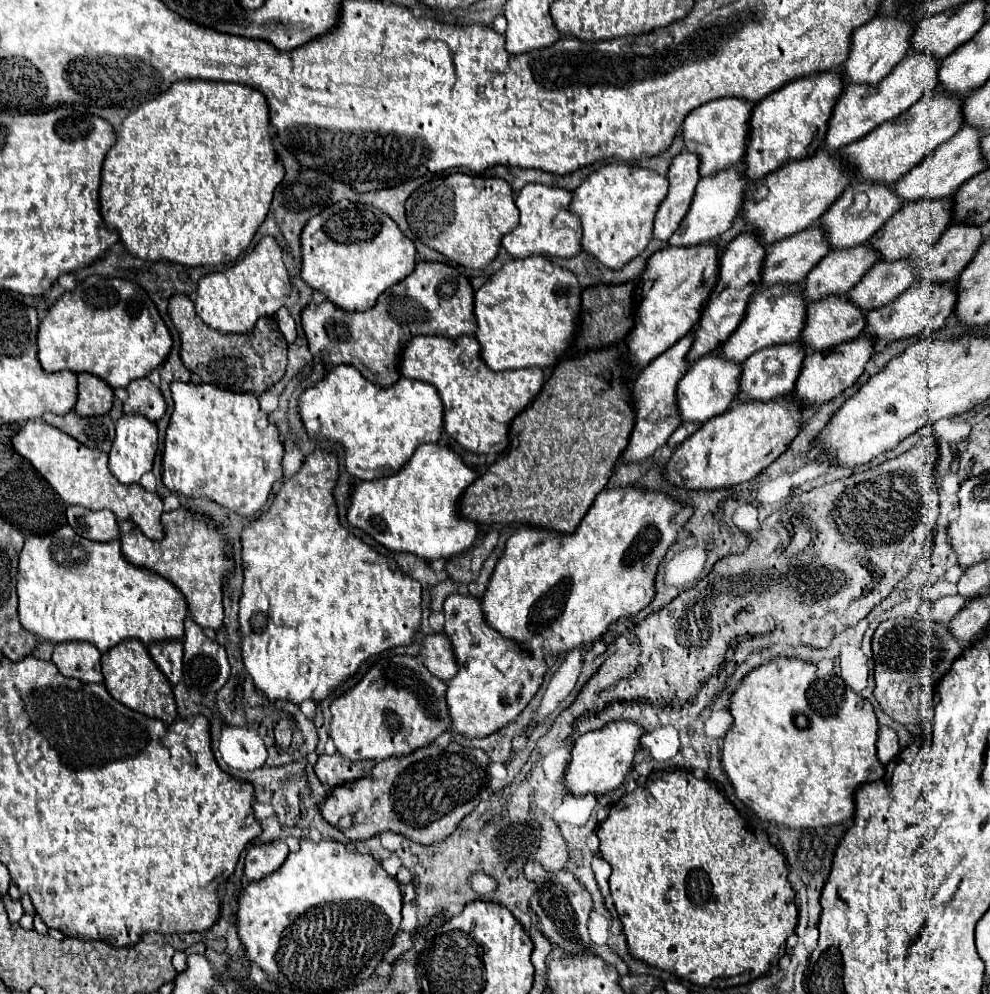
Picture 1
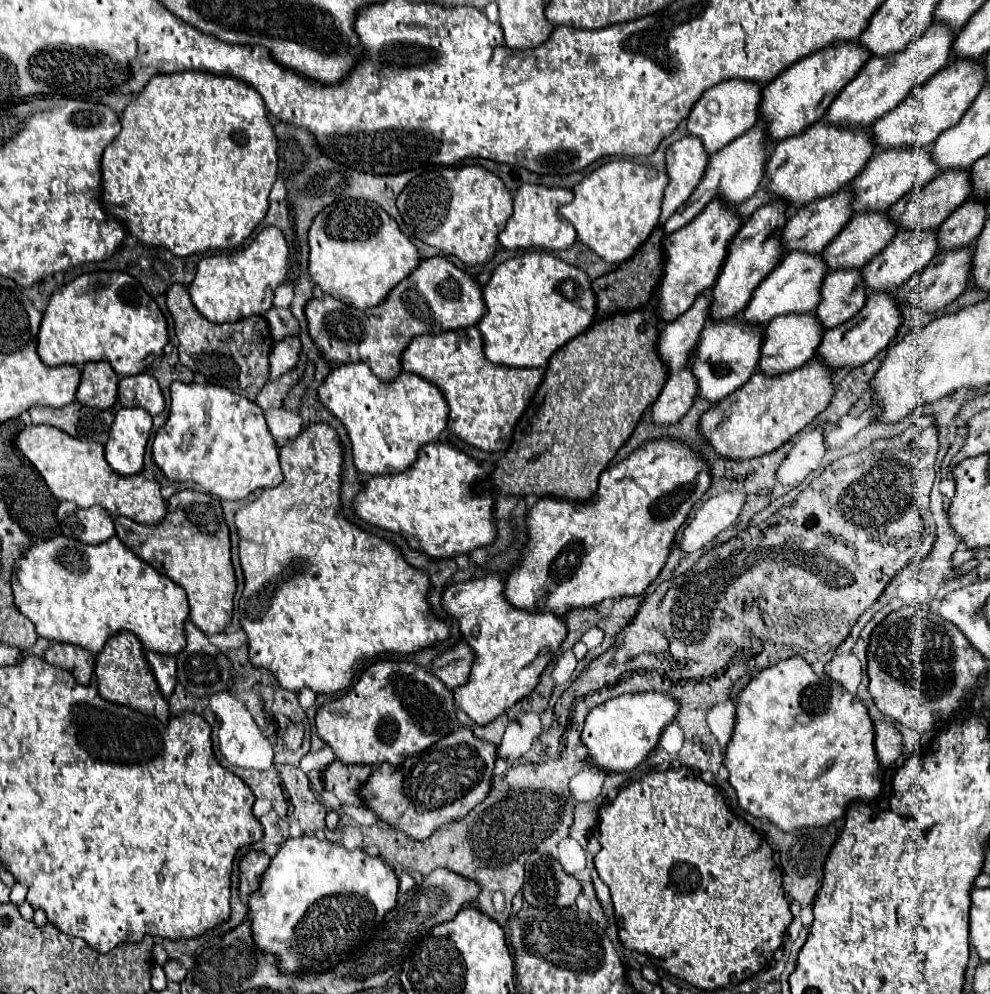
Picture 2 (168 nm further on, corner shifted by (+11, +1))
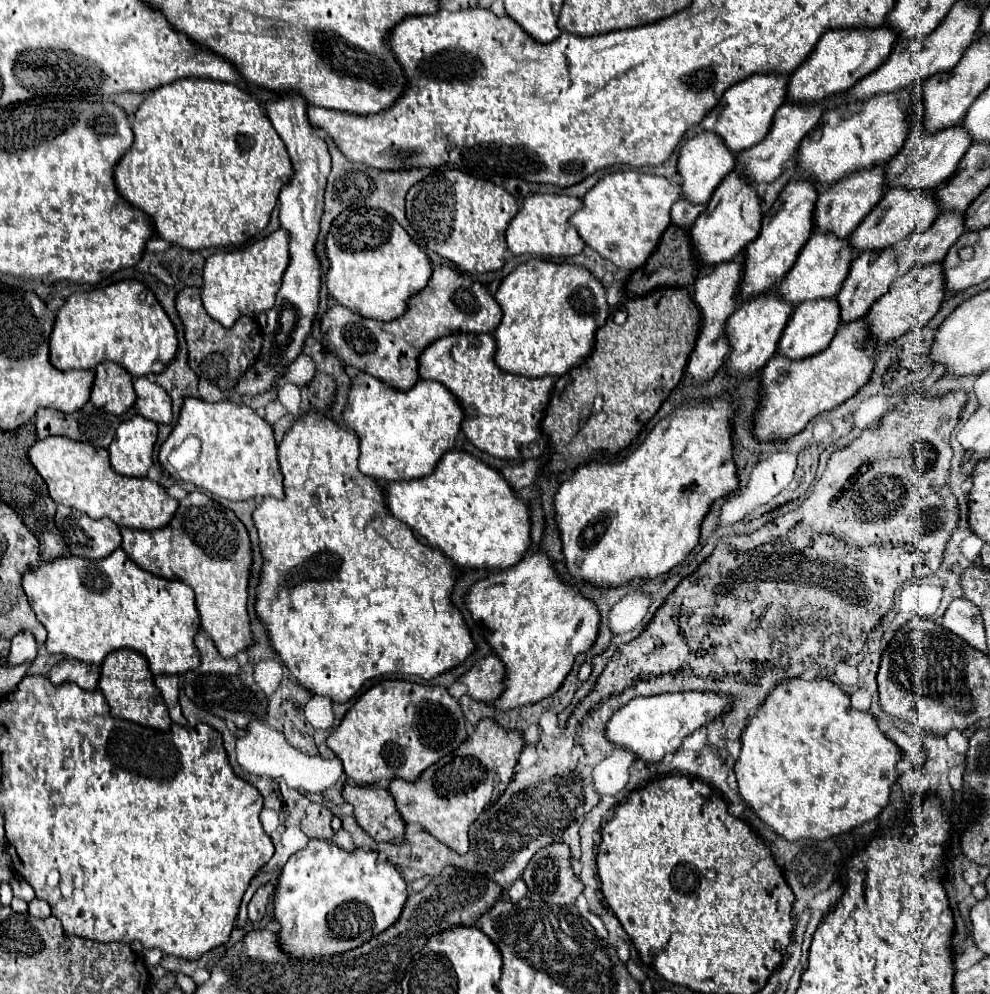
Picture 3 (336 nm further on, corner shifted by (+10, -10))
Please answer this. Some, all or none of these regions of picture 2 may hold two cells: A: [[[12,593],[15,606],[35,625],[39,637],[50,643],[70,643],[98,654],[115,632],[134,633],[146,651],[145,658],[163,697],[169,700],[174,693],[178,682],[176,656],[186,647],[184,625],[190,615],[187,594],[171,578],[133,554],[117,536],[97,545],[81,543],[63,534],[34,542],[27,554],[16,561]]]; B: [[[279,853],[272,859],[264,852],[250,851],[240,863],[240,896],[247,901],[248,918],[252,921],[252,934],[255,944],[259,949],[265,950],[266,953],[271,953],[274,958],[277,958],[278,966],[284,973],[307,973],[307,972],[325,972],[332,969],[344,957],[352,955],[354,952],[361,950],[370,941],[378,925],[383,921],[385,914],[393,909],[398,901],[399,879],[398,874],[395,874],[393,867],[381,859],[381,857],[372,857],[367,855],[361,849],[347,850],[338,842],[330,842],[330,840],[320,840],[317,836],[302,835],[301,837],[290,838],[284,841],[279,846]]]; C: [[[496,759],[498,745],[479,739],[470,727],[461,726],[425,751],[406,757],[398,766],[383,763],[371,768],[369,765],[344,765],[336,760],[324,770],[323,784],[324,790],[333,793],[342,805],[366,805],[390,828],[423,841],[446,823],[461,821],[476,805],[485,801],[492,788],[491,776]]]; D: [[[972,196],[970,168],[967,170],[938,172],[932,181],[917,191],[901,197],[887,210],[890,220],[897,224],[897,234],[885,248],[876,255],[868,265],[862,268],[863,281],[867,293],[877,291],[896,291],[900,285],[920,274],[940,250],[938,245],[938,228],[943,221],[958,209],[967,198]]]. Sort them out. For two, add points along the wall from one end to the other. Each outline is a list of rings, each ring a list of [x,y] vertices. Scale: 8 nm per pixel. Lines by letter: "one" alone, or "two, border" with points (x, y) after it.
A: two, border (146, 651), (151, 650), (175, 656)
B: two, border (271, 859), (261, 875), (257, 890), (246, 900)
C: two, border (374, 768), (359, 789), (359, 795), (365, 804)
D: two, border (937, 229), (922, 227), (898, 230)

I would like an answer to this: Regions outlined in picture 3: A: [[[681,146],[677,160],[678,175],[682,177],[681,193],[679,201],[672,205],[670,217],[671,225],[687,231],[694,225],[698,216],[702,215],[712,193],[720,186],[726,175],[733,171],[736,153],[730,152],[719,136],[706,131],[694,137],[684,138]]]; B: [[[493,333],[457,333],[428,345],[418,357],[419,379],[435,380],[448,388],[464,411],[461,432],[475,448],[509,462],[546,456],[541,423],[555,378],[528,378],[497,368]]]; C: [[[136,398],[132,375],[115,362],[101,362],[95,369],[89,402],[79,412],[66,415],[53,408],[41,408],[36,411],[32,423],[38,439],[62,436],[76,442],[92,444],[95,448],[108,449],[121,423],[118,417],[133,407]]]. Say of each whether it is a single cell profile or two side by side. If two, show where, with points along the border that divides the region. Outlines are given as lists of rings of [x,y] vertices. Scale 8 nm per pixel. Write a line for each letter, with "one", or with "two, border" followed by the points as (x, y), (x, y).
A: two, border (679, 201), (686, 200), (692, 204), (706, 204)
B: one
C: two, border (89, 402), (100, 409), (113, 413), (117, 417)

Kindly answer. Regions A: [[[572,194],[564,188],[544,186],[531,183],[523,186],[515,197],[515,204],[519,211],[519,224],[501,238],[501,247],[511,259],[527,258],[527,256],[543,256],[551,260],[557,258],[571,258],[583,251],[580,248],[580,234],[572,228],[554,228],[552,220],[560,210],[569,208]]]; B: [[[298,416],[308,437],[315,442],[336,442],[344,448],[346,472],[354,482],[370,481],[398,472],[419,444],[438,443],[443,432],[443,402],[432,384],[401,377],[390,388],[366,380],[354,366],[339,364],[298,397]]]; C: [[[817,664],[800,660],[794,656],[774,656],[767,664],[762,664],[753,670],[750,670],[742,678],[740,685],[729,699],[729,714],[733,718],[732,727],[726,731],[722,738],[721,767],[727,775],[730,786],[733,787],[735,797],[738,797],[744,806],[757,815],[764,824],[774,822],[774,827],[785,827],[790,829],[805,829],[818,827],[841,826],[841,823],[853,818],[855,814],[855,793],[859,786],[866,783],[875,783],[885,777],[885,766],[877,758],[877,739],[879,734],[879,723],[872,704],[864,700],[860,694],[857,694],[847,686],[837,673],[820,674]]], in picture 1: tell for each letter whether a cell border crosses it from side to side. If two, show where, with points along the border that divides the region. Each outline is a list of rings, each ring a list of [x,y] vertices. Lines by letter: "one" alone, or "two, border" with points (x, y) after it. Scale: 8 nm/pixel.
A: one
B: one
C: one

